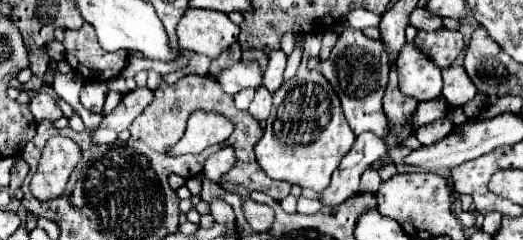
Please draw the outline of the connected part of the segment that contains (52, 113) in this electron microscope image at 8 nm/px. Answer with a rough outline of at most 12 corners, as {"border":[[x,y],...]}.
{"border":[[47,94],[31,100],[31,114],[37,122],[55,122],[61,110]]}

